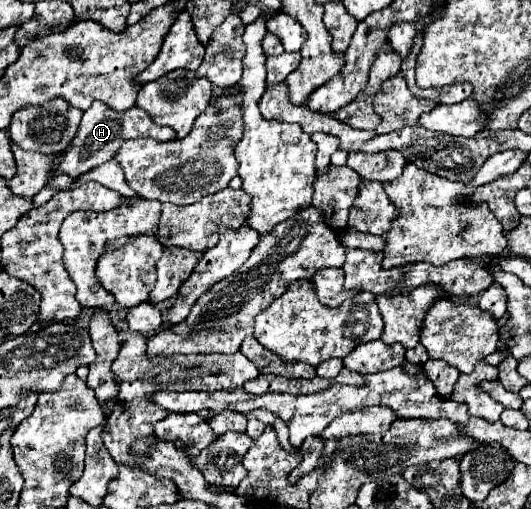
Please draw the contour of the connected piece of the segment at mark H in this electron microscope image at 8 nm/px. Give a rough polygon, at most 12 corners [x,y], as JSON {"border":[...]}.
{"border":[[95,102],[55,176],[77,178],[111,160],[123,140],[175,140],[141,108]]}

